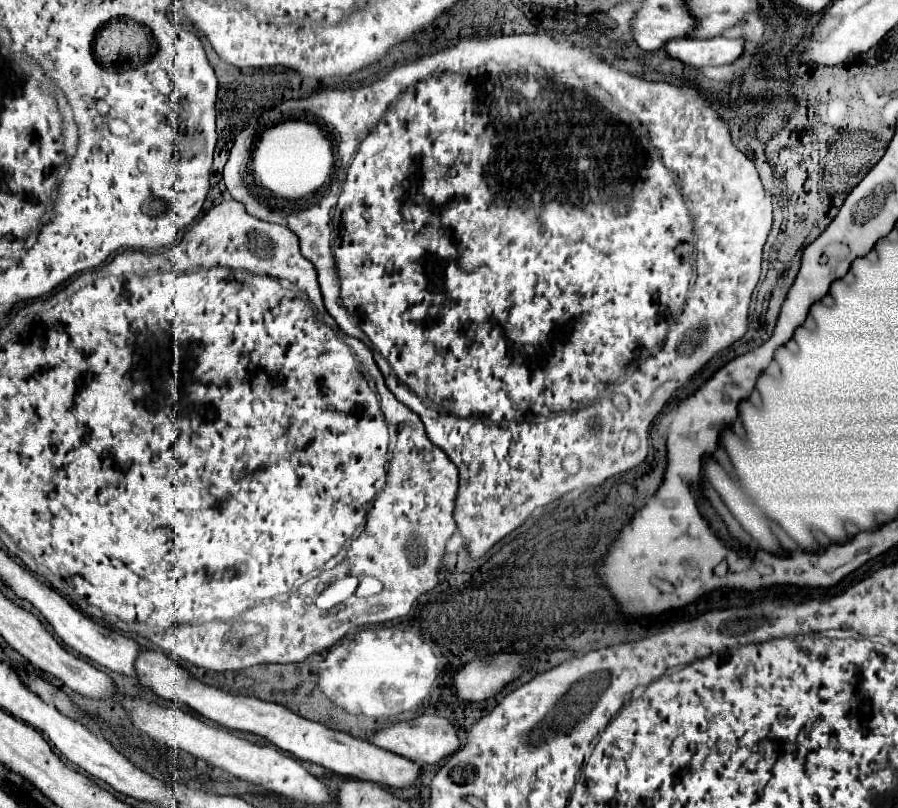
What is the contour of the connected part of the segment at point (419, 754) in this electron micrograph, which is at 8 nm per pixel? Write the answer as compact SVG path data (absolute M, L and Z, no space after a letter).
M423 715L417 717L413 721L403 721L403 723L395 723L391 727L379 729L369 737L369 743L379 745L391 753L397 753L405 759L411 759L415 763L439 763L441 759L453 755L459 749L459 737L457 737L457 727L445 719L445 717L437 717L437 715Z

